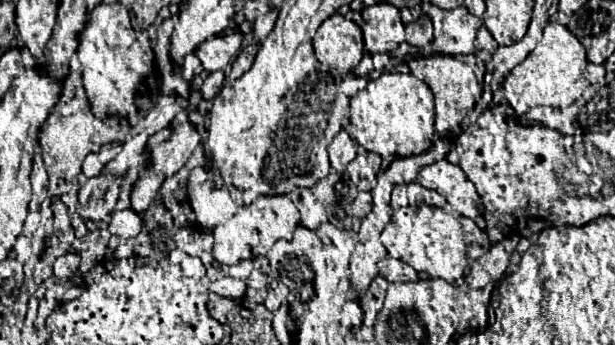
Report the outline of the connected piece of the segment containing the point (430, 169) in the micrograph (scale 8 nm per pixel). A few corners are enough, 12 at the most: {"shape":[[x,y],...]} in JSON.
{"shape":[[446,158],[426,164],[416,182],[444,196],[460,216],[484,214],[474,184]]}

